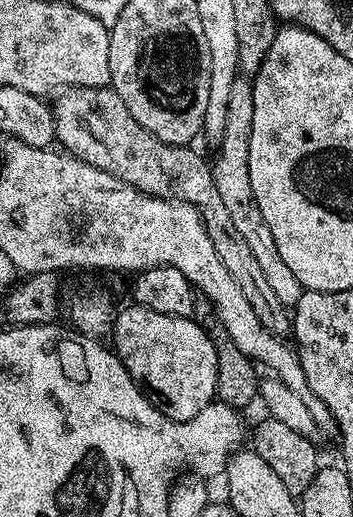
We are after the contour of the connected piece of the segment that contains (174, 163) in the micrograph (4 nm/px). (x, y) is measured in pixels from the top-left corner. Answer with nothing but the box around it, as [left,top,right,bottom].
[52,87,292,338]

